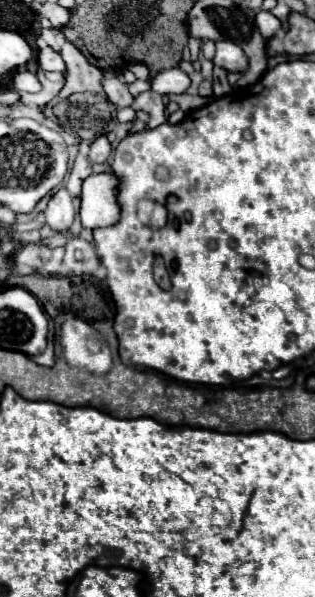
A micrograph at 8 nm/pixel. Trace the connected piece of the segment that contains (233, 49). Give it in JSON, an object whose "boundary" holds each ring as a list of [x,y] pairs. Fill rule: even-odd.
{"boundary":[[[221,40],[221,42],[217,42],[217,52],[215,52],[213,64],[227,70],[227,74],[233,74],[233,72],[245,72],[249,66],[249,60],[237,44],[233,44],[229,40]]]}

